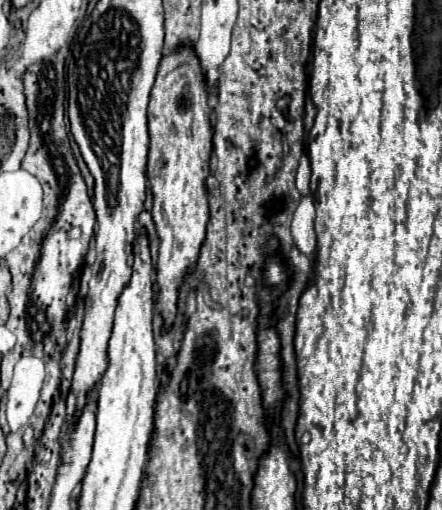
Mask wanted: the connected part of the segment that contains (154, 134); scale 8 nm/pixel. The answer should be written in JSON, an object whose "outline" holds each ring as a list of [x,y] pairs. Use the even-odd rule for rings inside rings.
{"outline":[[[176,47],[162,57],[158,65],[156,83],[150,93],[148,105],[148,183],[154,195],[152,217],[160,237],[158,273],[160,285],[158,309],[170,327],[176,317],[176,299],[182,277],[198,261],[200,245],[206,235],[208,223],[208,197],[206,177],[210,175],[212,155],[212,125],[210,125],[208,85],[202,75],[200,59],[192,47]]]}

